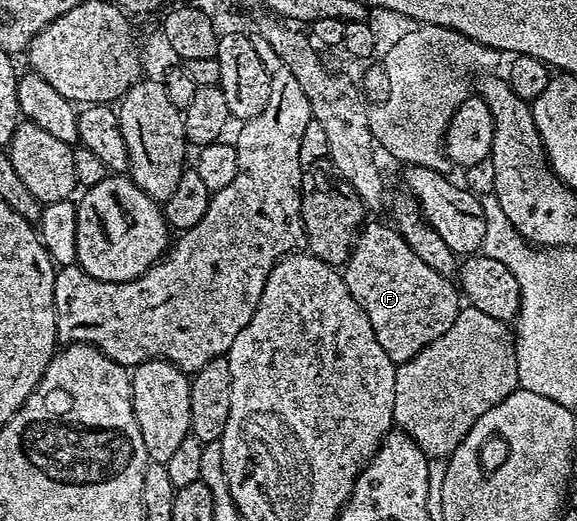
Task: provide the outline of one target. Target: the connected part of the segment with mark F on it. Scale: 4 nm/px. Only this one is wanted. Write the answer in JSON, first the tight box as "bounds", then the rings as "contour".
{"bounds":[342,222,460,365],"contour":[[[367,222],[354,241],[342,271],[348,293],[368,313],[376,341],[396,365],[416,357],[425,346],[448,332],[460,310],[460,291],[451,280],[424,264],[393,226]]]}

